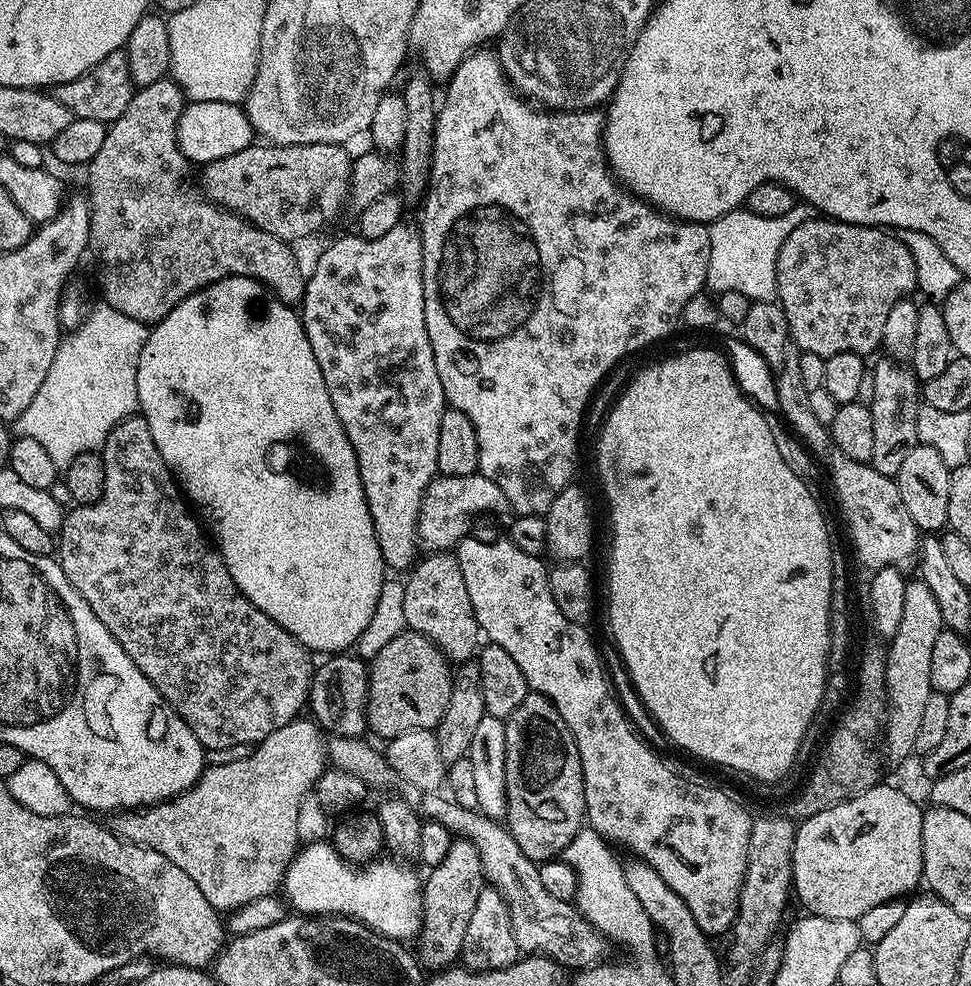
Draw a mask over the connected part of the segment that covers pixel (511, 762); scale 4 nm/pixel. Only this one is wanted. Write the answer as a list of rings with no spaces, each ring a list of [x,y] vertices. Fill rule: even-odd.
[[[529,691],[522,706],[502,726],[506,730],[506,827],[522,854],[537,862],[555,861],[586,824],[582,762],[574,734],[552,700]]]

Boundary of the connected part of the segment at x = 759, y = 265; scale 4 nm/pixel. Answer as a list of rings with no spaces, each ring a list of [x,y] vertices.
[[[797,202],[790,214],[778,218],[766,218],[747,210],[737,210],[718,218],[708,225],[710,234],[710,266],[708,267],[707,287],[719,294],[738,290],[753,302],[777,299],[778,254],[782,242],[790,238],[790,230],[802,226],[802,222],[813,219],[814,212],[809,205]]]

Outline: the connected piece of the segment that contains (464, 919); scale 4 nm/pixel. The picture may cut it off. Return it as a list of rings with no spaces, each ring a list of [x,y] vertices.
[[[457,837],[453,839],[450,851],[442,862],[427,875],[428,878],[425,877],[421,889],[423,922],[416,940],[416,956],[425,969],[443,970],[451,967],[461,957],[470,917],[474,914],[475,903],[478,902],[481,890],[486,886],[481,854],[472,841]]]

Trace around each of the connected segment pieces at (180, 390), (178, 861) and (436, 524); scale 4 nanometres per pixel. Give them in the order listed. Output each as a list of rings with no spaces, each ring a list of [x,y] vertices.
[[[227,276],[224,280],[207,284],[202,290],[178,302],[178,306],[174,306],[174,310],[166,313],[157,324],[151,325],[146,346],[142,346],[142,354],[138,354],[138,402],[139,415],[146,418],[146,426],[150,426],[150,434],[154,434],[154,446],[158,446],[162,462],[166,462],[176,477],[183,495],[200,507],[199,515],[204,515],[212,523],[211,535],[214,540],[216,535],[215,543],[226,570],[230,570],[230,578],[234,578],[234,586],[238,586],[238,590],[242,590],[242,594],[246,594],[246,598],[250,598],[262,614],[274,618],[282,630],[290,633],[309,652],[347,653],[362,630],[366,630],[370,618],[374,618],[374,606],[378,606],[378,594],[382,594],[386,579],[386,565],[375,536],[366,494],[362,490],[356,455],[350,446],[350,438],[346,438],[342,430],[342,422],[338,422],[338,414],[334,414],[330,390],[326,390],[322,370],[318,370],[314,350],[310,350],[310,338],[306,338],[299,311],[293,305],[278,300],[258,280]]]
[[[297,718],[286,722],[286,726],[278,726],[278,730],[274,730],[274,734],[270,734],[260,741],[251,749],[251,752],[252,756],[240,756],[237,760],[230,761],[229,764],[209,763],[198,778],[198,782],[192,788],[187,788],[182,794],[178,794],[174,799],[164,800],[161,804],[153,804],[151,808],[143,810],[117,812],[110,821],[112,831],[126,842],[150,850],[158,850],[158,854],[162,854],[162,858],[170,858],[170,862],[174,862],[174,866],[186,870],[186,874],[190,874],[190,878],[194,878],[194,886],[198,886],[198,890],[202,890],[206,902],[210,902],[210,906],[214,906],[221,914],[227,914],[238,906],[246,906],[250,902],[254,902],[256,898],[273,895],[281,887],[286,870],[291,866],[292,859],[302,844],[298,834],[298,810],[304,799],[315,789],[320,776],[326,769],[326,736],[320,725],[311,718]]]
[[[437,475],[429,488],[424,491],[421,510],[417,518],[419,547],[425,553],[447,552],[473,531],[472,523],[479,516],[492,515],[498,523],[511,525],[514,513],[506,494],[498,490],[496,483],[482,475],[442,476]]]

